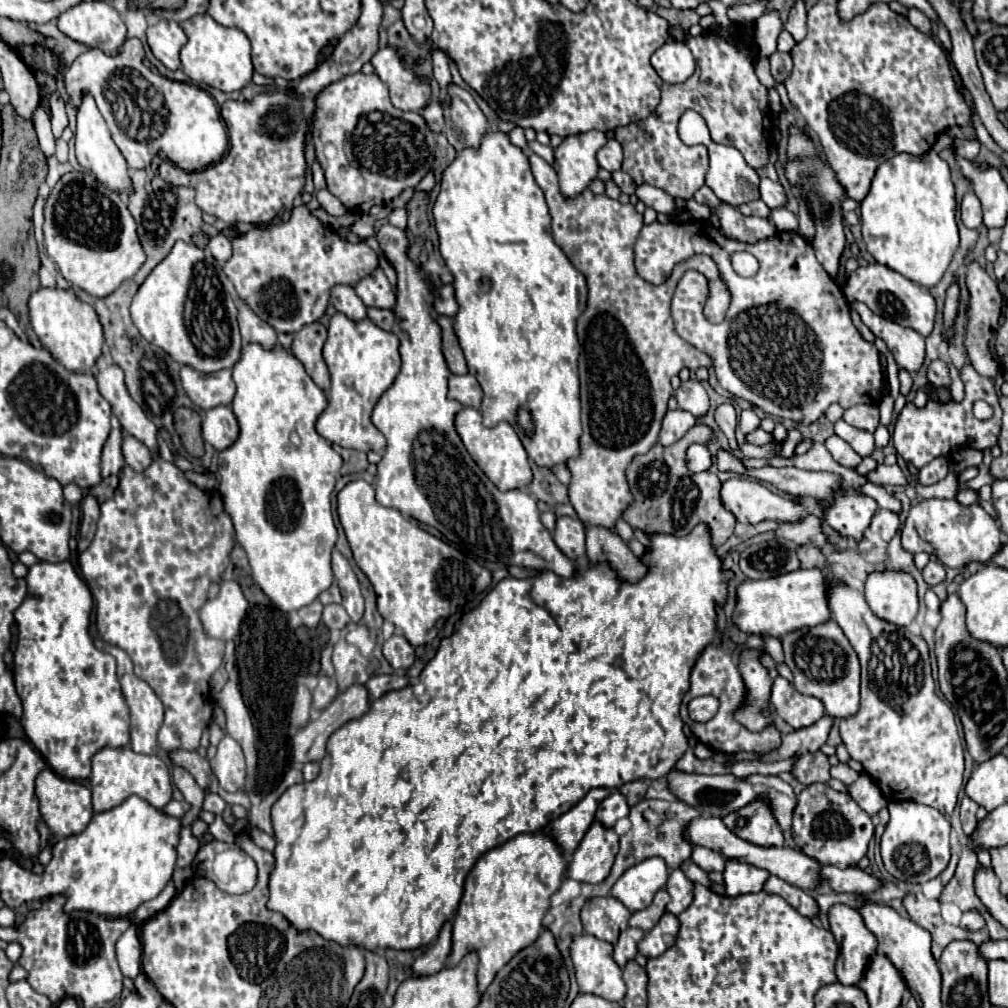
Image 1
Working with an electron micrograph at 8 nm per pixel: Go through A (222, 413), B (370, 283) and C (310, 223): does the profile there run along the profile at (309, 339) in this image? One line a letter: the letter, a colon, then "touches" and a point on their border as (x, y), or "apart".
A: apart
B: apart
C: touches (305, 325)

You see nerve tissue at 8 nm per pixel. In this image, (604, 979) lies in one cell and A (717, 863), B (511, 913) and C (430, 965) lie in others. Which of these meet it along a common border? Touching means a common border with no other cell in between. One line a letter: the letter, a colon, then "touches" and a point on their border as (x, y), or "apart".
A: apart
B: apart
C: apart

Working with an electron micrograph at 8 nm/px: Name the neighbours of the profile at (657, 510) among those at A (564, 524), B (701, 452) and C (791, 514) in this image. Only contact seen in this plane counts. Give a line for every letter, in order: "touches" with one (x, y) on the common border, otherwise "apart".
A: apart
B: touches (685, 458)
C: touches (723, 505)

